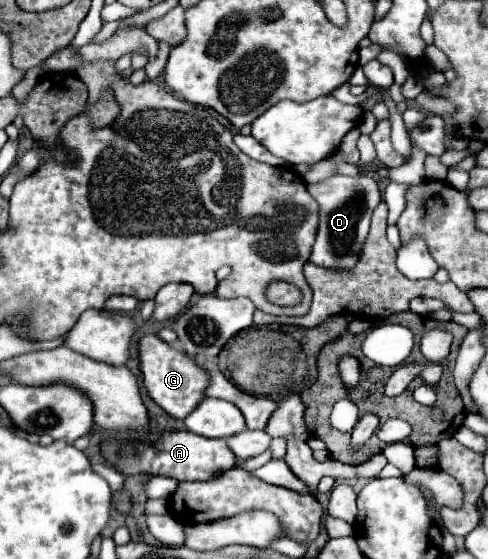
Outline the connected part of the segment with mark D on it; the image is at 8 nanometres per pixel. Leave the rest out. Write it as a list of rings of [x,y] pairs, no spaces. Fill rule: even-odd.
[[[359,173],[355,177],[333,175],[327,181],[319,181],[317,185],[307,185],[307,191],[319,203],[319,229],[315,245],[311,249],[311,261],[319,267],[331,267],[331,269],[353,267],[361,253],[363,241],[369,233],[371,213],[381,201],[377,181],[365,173]]]

